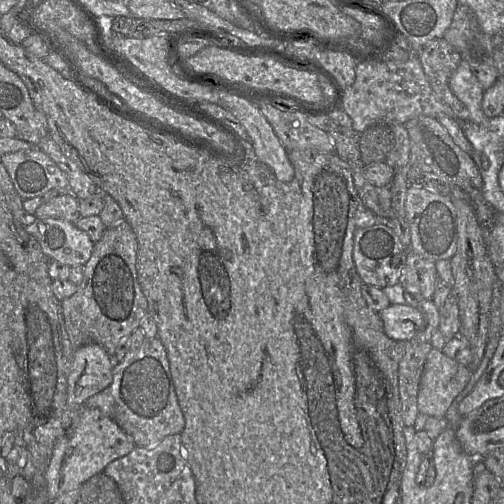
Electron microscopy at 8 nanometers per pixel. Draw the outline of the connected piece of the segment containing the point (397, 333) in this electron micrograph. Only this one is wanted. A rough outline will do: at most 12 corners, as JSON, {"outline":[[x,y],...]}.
{"outline":[[407,304],[378,313],[384,333],[412,339],[424,326],[422,313]]}

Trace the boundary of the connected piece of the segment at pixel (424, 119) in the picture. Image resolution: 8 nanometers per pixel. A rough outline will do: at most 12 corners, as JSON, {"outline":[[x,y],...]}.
{"outline":[[405,123],[409,186],[459,186],[483,203],[483,178],[443,125]]}

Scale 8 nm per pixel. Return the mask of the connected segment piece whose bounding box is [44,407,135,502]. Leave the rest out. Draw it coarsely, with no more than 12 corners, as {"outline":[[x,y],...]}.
{"outline":[[77,409],[45,470],[52,502],[134,448],[100,410]]}

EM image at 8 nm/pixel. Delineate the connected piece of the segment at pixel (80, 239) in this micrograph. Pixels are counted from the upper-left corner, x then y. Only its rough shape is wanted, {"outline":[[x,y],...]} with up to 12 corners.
{"outline":[[26,214],[25,230],[51,259],[84,266],[94,243],[75,224]]}

